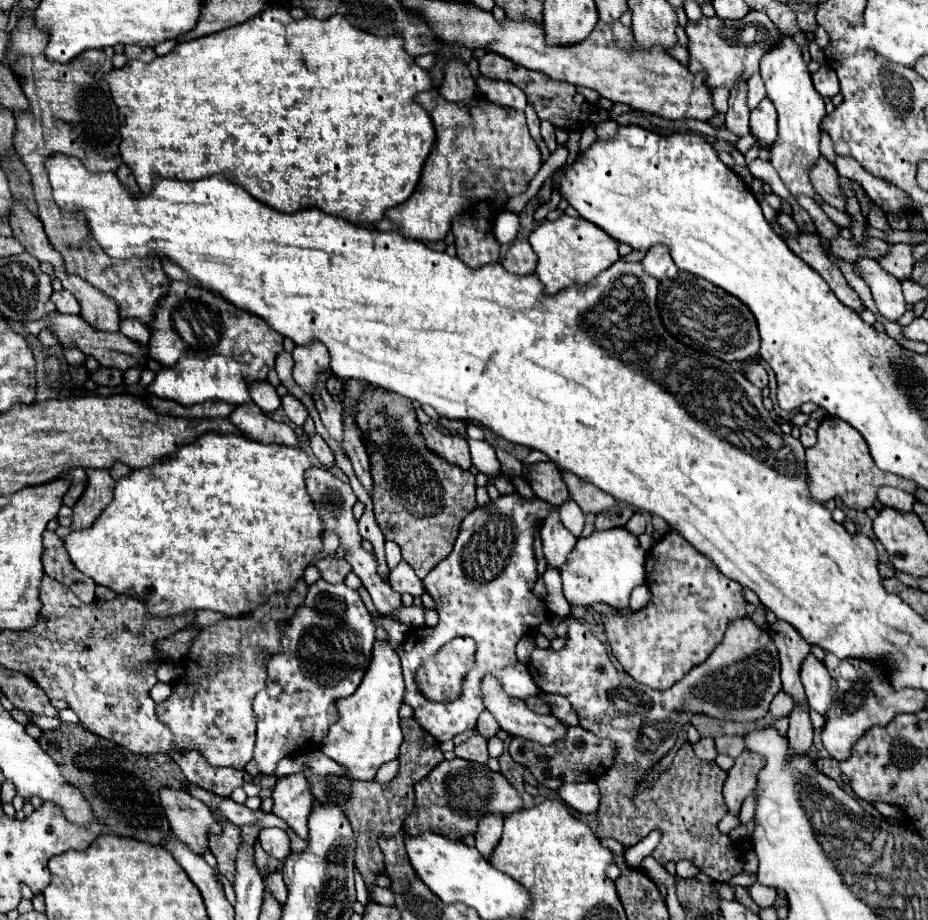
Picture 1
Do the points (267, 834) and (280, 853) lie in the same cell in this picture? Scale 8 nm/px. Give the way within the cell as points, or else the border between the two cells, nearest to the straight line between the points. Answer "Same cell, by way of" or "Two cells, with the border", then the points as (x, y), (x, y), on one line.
Same cell, by way of (279, 841)

